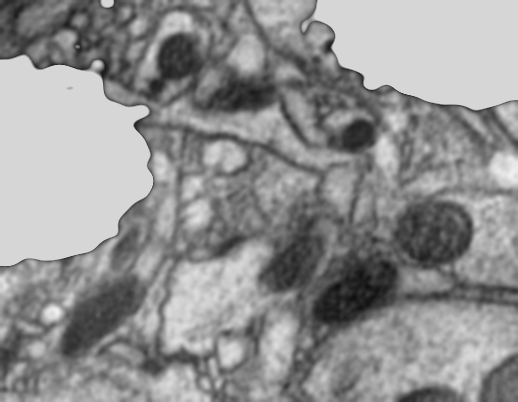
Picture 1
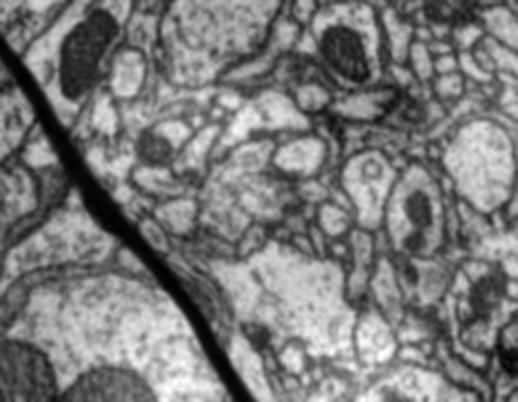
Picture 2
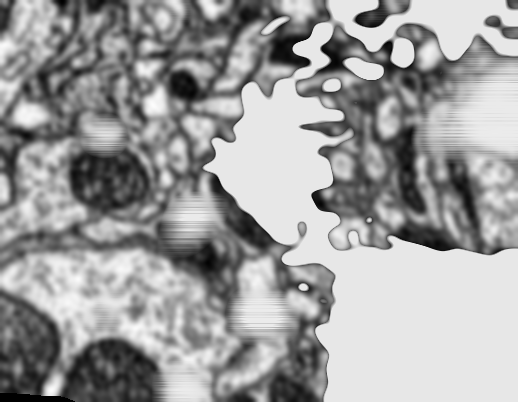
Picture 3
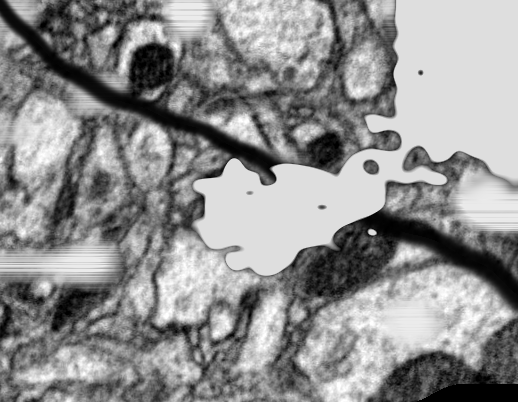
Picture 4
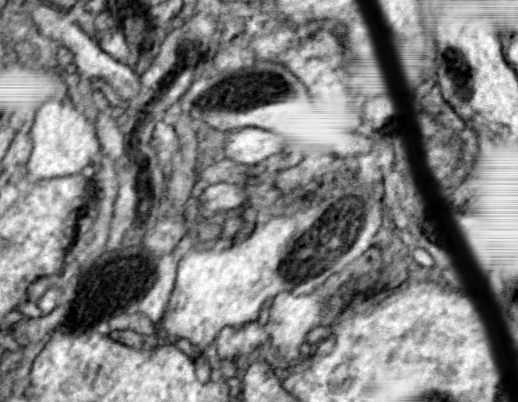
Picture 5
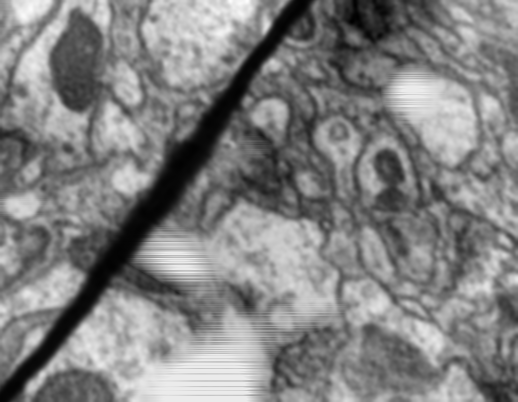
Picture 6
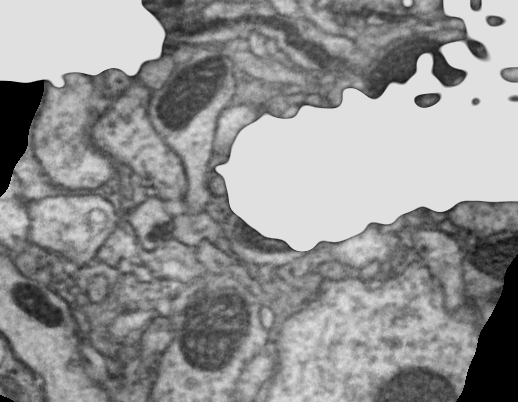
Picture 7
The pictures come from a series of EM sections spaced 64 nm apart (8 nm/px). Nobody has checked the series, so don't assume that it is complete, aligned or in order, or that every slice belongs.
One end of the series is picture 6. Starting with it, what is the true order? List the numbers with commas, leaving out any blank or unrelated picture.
6, 2, 4, 1, 3, 5, 7

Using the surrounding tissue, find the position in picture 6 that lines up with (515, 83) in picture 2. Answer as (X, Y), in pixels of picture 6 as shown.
(470, 35)

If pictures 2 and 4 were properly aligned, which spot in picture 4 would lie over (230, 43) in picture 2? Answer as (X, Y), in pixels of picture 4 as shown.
(263, 57)

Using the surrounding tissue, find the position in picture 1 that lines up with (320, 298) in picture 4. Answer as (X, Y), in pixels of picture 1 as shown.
(327, 326)

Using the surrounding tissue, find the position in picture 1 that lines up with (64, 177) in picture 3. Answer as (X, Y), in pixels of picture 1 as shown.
(477, 229)

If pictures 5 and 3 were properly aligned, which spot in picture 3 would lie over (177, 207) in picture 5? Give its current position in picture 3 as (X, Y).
(376, 174)

